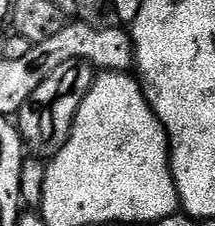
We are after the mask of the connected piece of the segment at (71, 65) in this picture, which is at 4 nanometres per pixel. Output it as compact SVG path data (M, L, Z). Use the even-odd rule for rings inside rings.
M83 59L64 61L64 65L60 65L60 69L56 69L56 73L52 73L52 77L48 77L48 81L44 81L44 85L40 85L40 89L36 89L36 93L32 93L32 97L28 97L28 101L24 101L24 105L16 116L16 126L23 144L27 148L35 147L39 151L35 151L39 156L50 157L66 144L76 113L80 109L88 89L94 84L95 74L95 68L91 67L89 63L85 63Z

